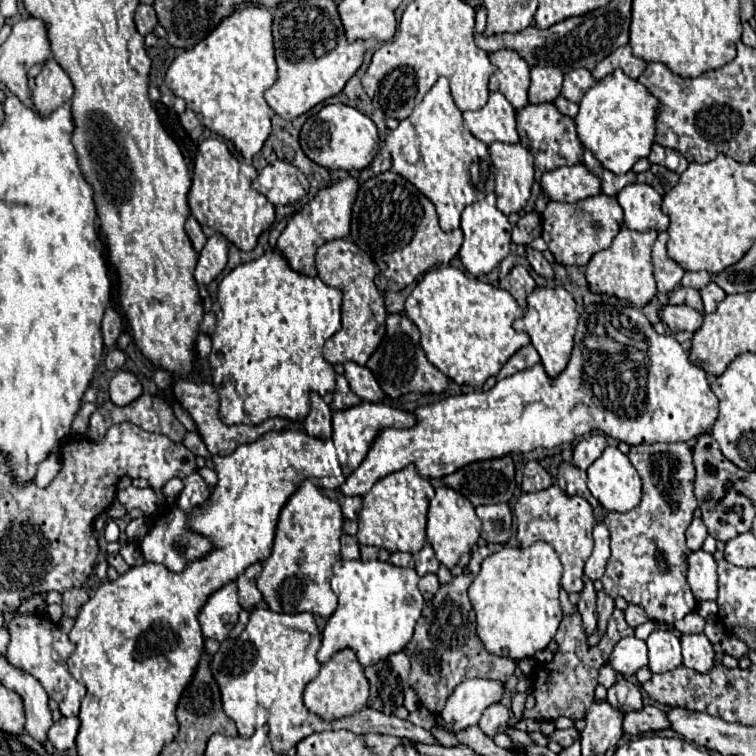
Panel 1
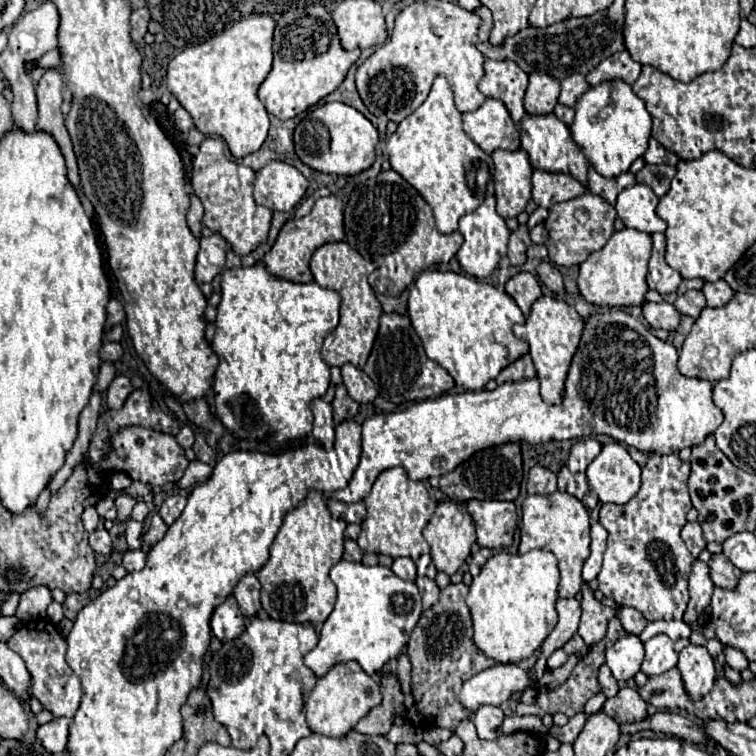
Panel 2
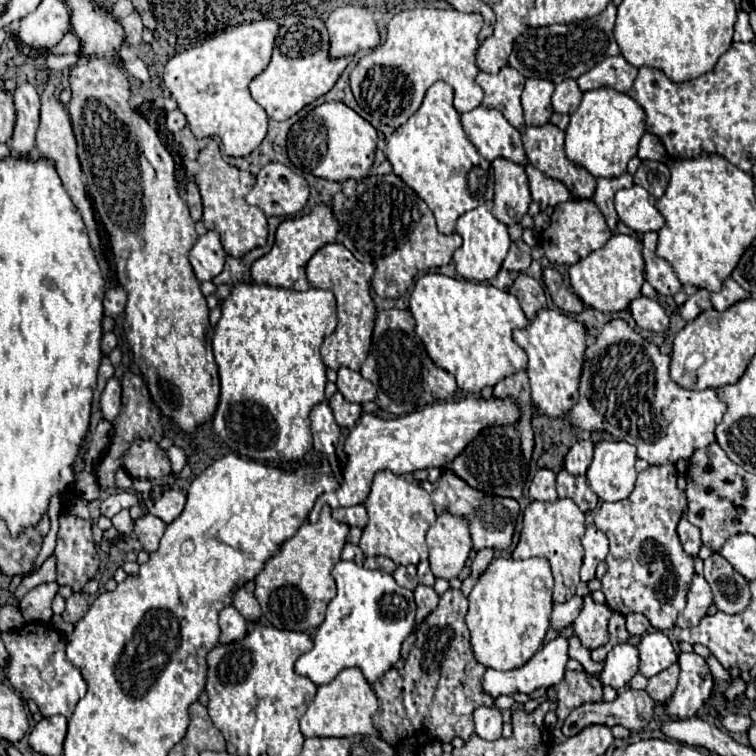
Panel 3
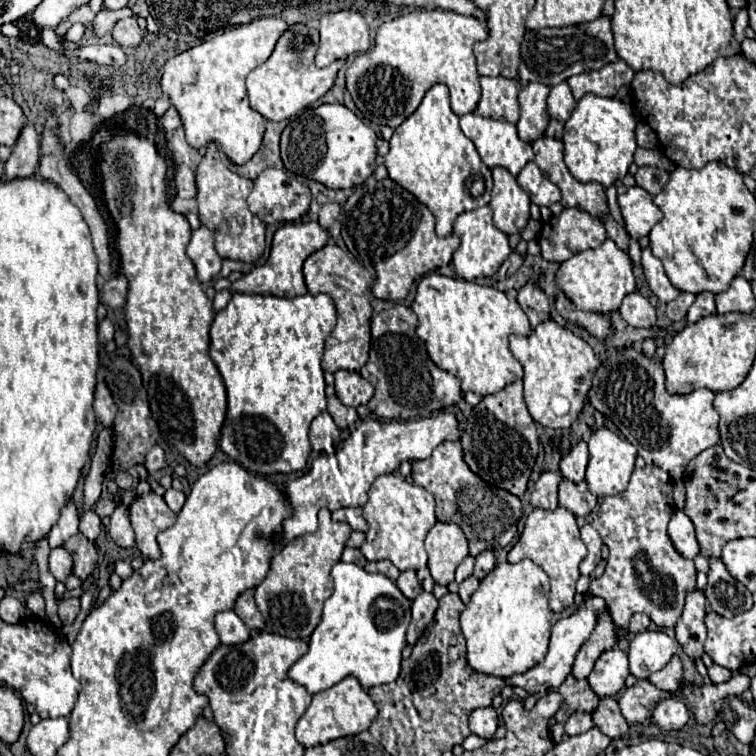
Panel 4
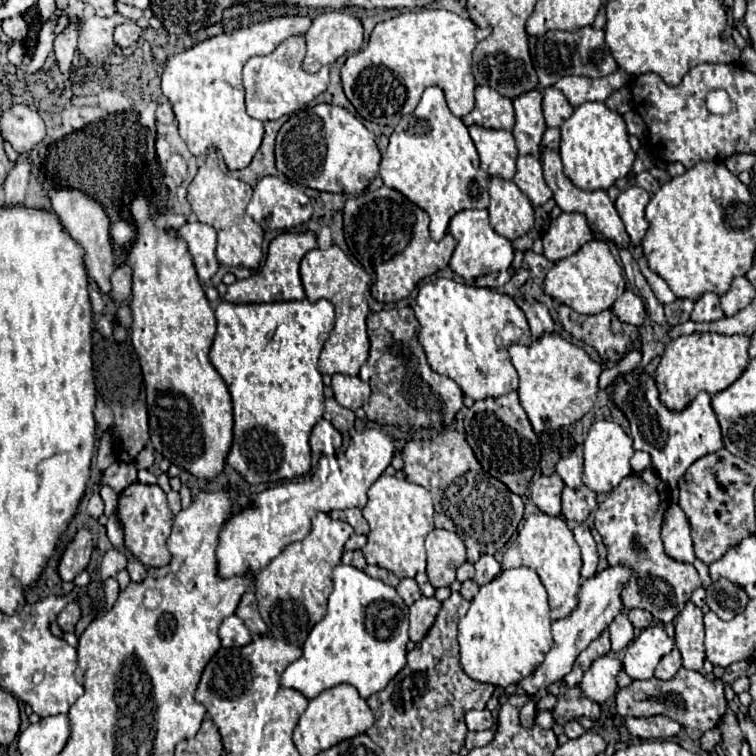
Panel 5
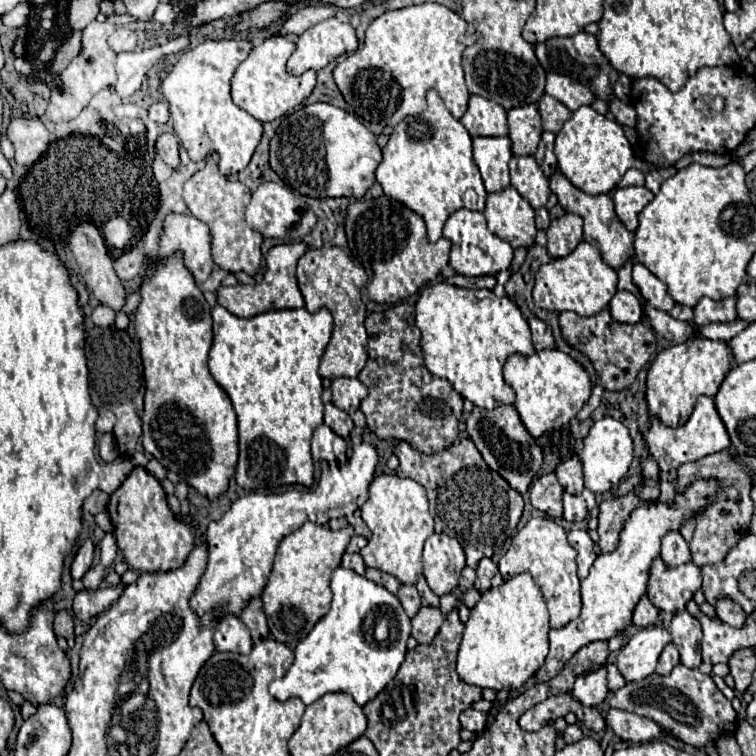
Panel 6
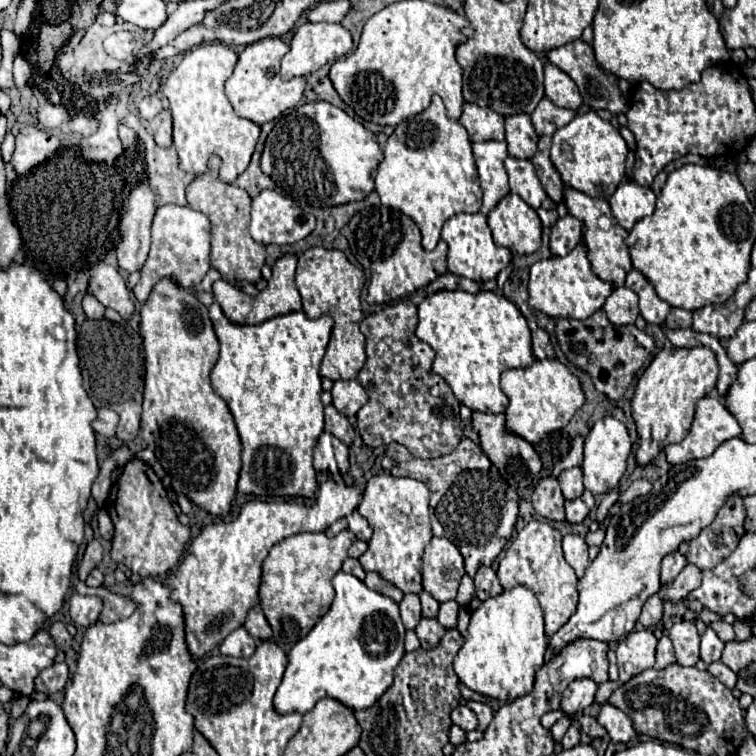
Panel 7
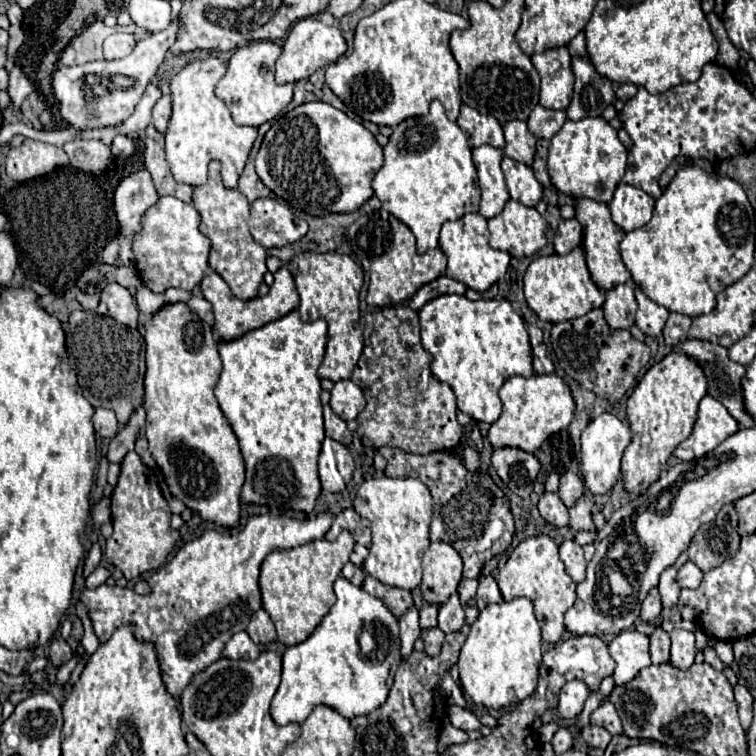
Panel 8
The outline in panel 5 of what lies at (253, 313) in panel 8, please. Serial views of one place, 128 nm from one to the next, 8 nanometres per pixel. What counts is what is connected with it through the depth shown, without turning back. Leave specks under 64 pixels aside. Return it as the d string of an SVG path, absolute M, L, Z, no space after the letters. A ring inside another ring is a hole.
M312 232L304 234L280 234L270 242L270 250L266 256L266 262L260 270L256 270L250 278L236 280L228 286L228 292L224 294L226 302L232 304L260 304L260 302L288 302L288 300L304 300L304 288L300 282L298 266L306 252L316 248L316 236Z

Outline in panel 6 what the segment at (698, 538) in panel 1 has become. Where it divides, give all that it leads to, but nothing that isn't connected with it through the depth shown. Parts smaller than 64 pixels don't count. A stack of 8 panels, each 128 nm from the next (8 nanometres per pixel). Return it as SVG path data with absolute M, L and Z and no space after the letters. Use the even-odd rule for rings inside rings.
M670 532L668 536L664 536L662 540L662 560L668 568L676 568L680 564L690 562L690 548L684 542L684 538L680 536L680 532Z

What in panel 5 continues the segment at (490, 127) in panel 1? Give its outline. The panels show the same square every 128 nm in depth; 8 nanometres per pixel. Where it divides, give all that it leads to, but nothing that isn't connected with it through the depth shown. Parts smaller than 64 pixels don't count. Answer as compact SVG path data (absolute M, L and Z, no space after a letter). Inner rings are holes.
M470 126L472 142L480 154L480 168L490 176L512 180L516 172L516 142L508 130L488 130L482 126Z

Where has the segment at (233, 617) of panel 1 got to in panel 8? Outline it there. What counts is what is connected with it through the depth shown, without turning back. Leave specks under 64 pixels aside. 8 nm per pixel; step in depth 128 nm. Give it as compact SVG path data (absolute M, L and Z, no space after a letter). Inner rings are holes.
M246 632L234 634L224 648L224 656L234 660L256 660L258 654L260 654L260 648L250 640Z

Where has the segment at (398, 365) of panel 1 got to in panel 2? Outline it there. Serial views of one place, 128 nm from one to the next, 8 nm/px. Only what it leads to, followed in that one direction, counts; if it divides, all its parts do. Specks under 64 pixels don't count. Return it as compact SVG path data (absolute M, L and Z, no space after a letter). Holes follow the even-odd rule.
M396 312L382 314L374 348L362 370L372 378L378 394L384 400L394 402L394 404L436 398L448 392L450 388L454 388L452 376L444 368L440 368L436 362L426 358L422 342L410 324L410 318L406 314L402 316Z

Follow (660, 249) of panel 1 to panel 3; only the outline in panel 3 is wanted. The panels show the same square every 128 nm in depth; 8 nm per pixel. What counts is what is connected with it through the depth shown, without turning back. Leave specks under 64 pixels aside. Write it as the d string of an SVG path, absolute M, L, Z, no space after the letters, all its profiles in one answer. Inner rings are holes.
M646 232L644 240L642 240L642 256L644 256L644 264L646 264L646 280L652 284L652 288L660 294L660 296L674 296L682 284L676 278L676 274L672 272L672 266L656 256L656 232Z

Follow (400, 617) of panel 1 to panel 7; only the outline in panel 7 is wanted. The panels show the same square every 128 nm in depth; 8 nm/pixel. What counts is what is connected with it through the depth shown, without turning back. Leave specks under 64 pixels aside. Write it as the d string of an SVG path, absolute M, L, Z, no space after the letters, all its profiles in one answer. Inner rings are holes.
M342 570L332 578L332 584L334 584L336 596L334 596L334 602L328 614L324 614L318 620L318 624L308 632L308 636L296 642L292 650L288 652L288 664L286 664L284 678L274 694L274 710L280 716L290 714L290 712L306 714L322 698L334 698L346 708L350 708L352 712L372 708L378 702L378 698L392 686L394 668L398 666L398 662L402 660L406 652L404 650L406 630L400 620L398 604L392 598L368 590L362 580Z

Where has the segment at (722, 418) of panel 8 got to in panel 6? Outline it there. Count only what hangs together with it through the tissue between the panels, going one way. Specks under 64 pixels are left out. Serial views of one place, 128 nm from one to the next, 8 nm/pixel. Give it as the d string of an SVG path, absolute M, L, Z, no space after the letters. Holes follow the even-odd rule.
M710 396L698 398L692 416L680 428L668 428L668 426L662 426L656 418L650 418L650 430L644 440L646 440L646 446L652 452L654 460L658 462L660 470L664 470L664 472L676 472L686 462L694 462L708 454L716 454L720 450L730 448L730 436L728 436L726 426L724 426L724 422L716 410L716 404Z

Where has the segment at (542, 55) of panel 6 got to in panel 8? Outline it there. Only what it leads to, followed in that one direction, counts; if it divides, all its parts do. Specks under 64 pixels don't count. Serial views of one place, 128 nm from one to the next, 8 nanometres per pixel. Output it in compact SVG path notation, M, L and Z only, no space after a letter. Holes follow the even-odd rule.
M572 58L576 76L574 96L566 108L568 120L582 120L586 116L600 116L608 104L614 104L614 84L600 76L588 58Z

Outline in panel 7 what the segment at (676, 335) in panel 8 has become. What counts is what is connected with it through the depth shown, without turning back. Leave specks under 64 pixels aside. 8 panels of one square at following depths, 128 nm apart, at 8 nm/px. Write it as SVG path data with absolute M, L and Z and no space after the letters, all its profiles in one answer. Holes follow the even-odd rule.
M672 308L664 324L670 330L674 330L674 328L690 328L692 326L692 312L682 310L682 308Z

